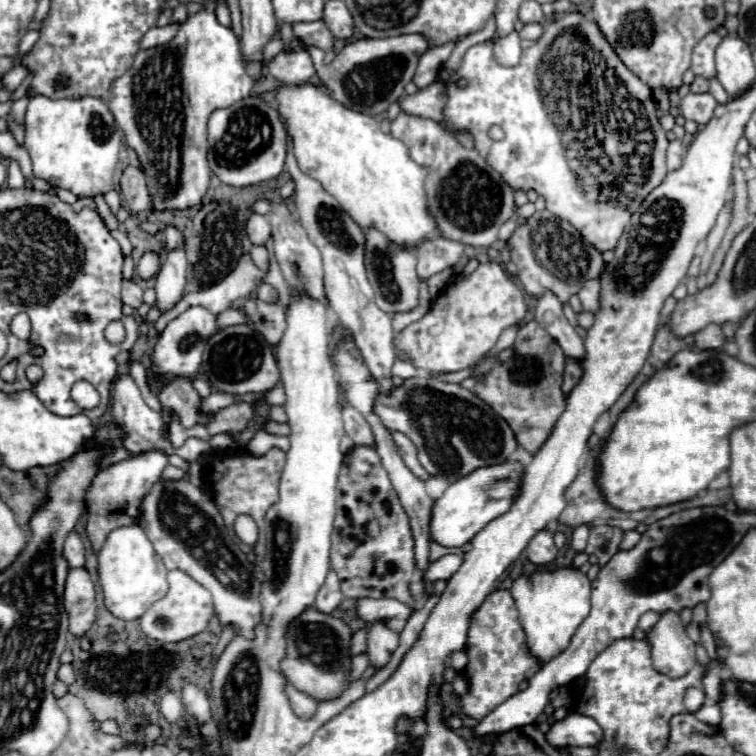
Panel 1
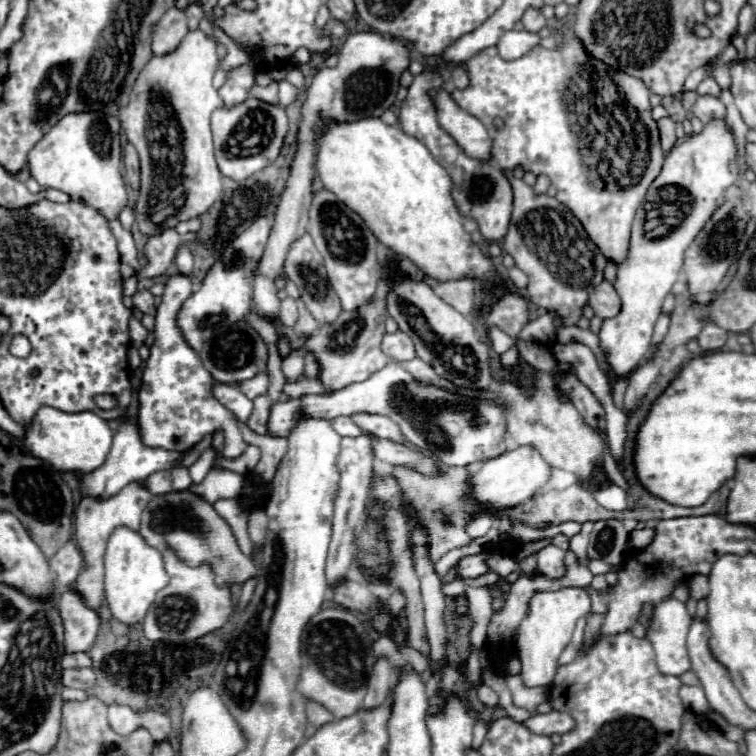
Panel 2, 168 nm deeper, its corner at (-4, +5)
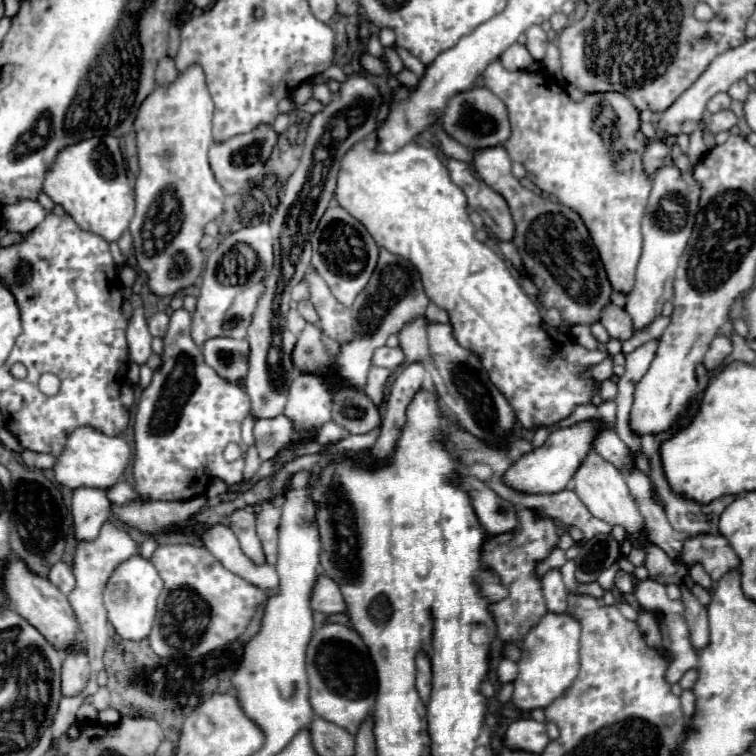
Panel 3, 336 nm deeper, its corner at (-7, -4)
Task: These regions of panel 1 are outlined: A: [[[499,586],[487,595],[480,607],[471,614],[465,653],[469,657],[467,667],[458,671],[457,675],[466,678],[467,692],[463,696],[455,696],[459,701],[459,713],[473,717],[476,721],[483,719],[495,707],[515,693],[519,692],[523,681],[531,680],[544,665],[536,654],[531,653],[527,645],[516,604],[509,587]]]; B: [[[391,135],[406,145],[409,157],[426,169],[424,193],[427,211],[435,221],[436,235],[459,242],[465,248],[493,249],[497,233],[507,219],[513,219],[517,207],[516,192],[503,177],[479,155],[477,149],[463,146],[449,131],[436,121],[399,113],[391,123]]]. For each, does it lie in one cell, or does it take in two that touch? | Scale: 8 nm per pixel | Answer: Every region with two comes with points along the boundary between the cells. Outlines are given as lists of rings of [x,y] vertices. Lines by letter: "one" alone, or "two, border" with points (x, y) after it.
A: one
B: one

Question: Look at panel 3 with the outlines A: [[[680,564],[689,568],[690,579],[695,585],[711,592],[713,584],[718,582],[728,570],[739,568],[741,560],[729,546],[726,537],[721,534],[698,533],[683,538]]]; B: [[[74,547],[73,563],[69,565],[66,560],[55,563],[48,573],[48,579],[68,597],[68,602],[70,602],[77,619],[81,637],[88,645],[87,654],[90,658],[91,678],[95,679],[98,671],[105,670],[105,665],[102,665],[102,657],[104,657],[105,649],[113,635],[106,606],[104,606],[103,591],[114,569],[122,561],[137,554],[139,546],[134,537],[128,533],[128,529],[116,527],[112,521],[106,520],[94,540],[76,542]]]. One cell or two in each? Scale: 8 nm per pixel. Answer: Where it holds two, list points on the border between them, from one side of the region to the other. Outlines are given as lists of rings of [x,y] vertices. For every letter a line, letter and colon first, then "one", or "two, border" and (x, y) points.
A: two, border (689, 568), (698, 563), (713, 583)
B: two, border (71, 564), (75, 583), (68, 595)

